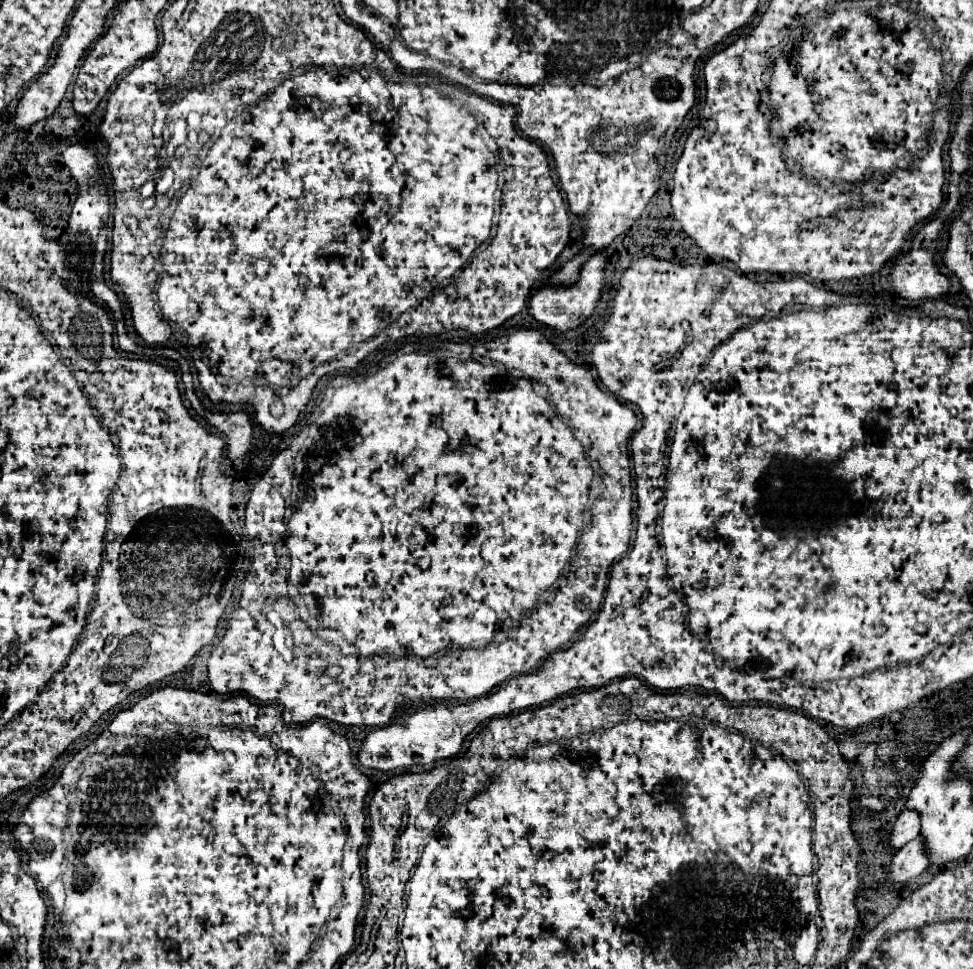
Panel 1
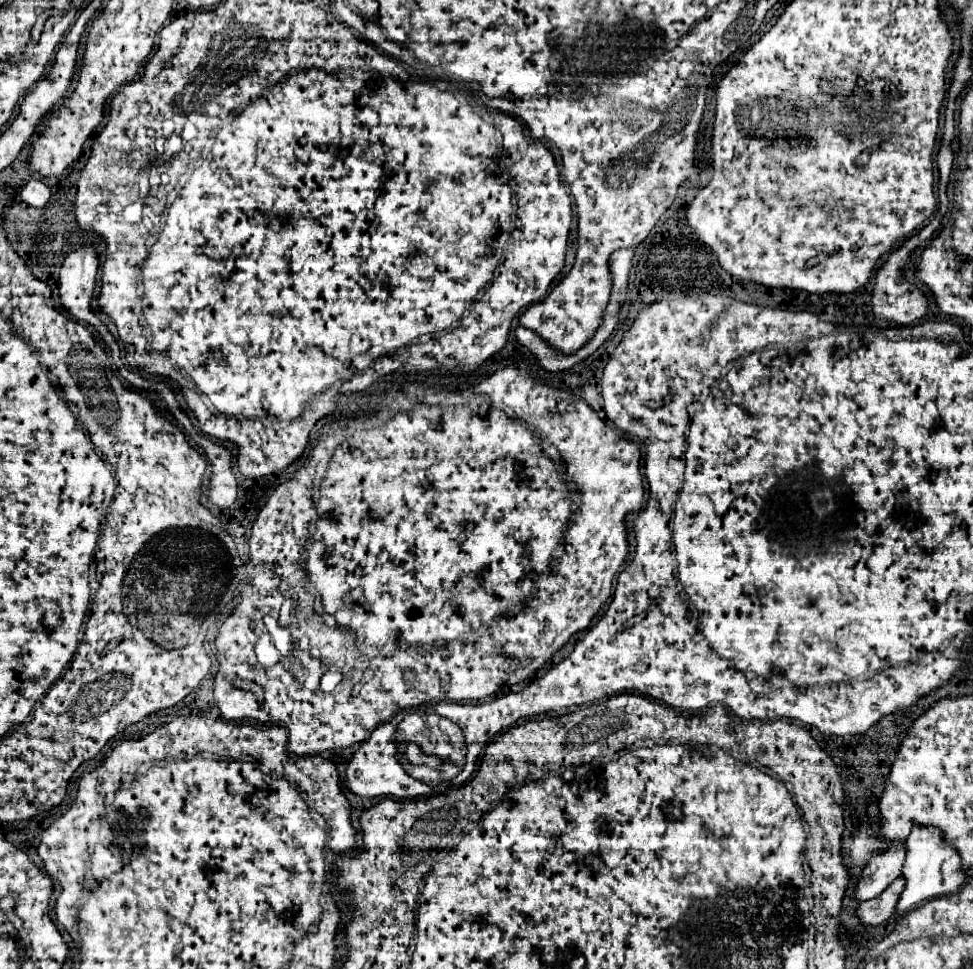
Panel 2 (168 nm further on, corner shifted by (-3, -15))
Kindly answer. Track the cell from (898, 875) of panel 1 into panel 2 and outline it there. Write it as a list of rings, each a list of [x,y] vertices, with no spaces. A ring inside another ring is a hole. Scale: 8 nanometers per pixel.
[[[900,875],[878,897],[868,899],[866,903],[860,903],[858,911],[856,911],[856,915],[860,917],[860,921],[864,925],[880,925],[880,923],[892,919],[892,915],[896,911],[896,903],[900,899],[900,893],[904,891],[904,883],[906,881]]]

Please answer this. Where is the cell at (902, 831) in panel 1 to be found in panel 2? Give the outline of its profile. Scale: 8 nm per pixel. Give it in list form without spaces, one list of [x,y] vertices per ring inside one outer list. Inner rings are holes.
[[[896,843],[890,851],[876,853],[862,871],[862,879],[856,885],[856,899],[866,901],[880,895],[900,873],[906,861],[906,843]]]

